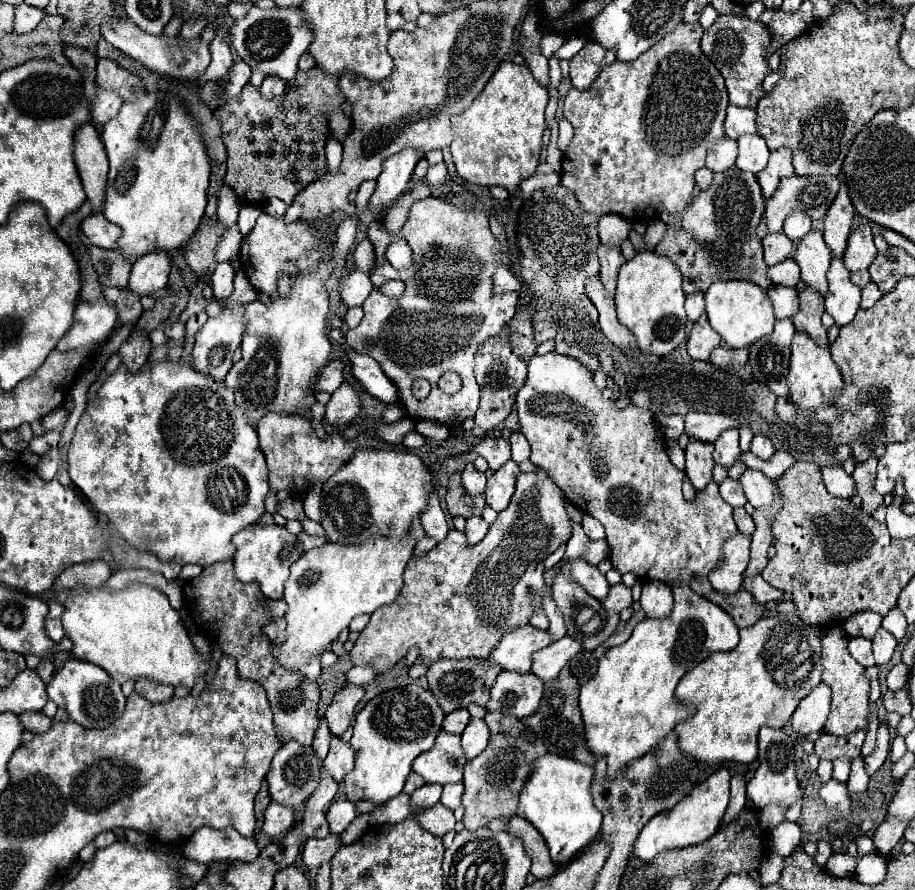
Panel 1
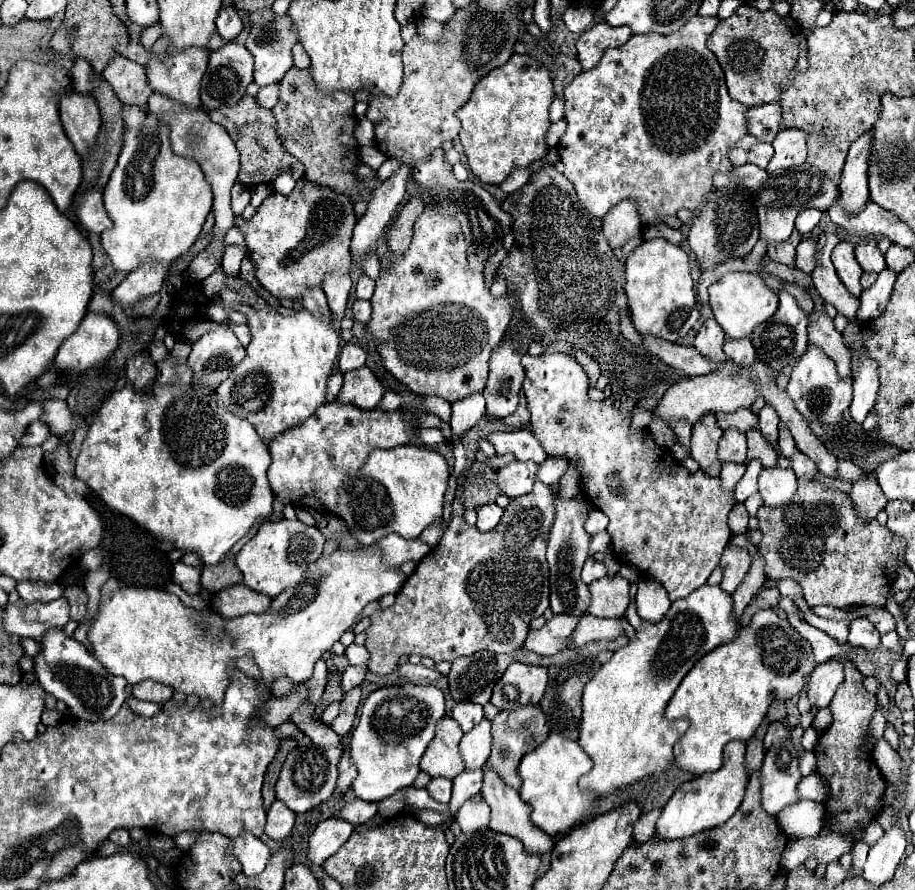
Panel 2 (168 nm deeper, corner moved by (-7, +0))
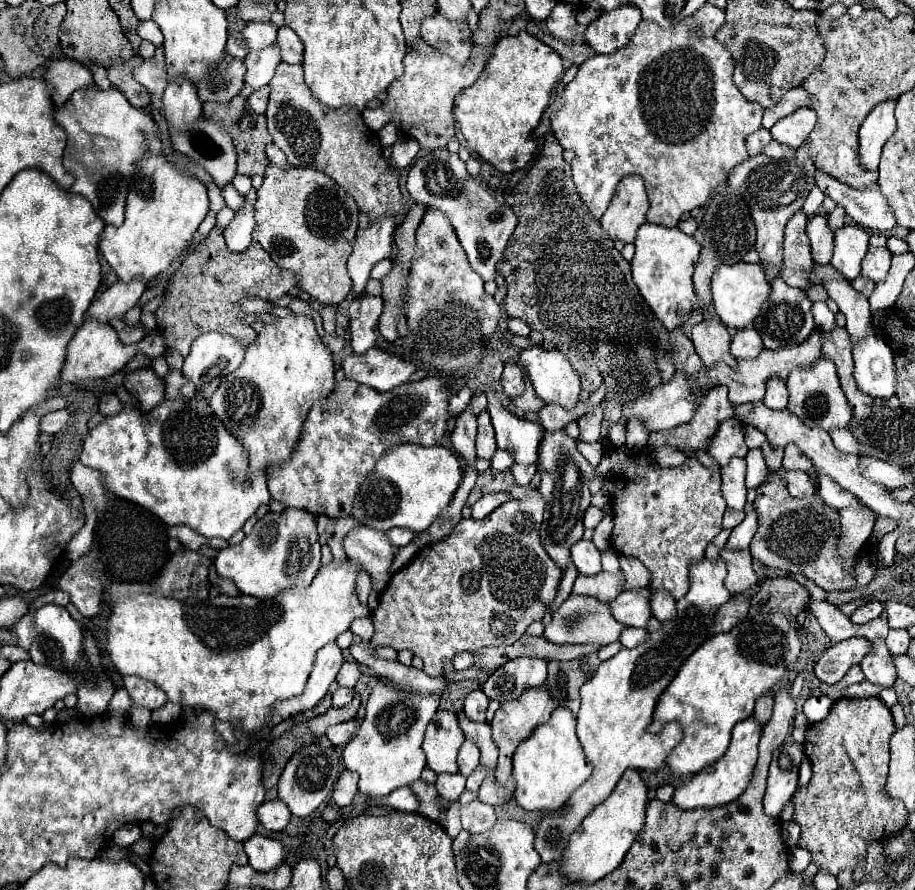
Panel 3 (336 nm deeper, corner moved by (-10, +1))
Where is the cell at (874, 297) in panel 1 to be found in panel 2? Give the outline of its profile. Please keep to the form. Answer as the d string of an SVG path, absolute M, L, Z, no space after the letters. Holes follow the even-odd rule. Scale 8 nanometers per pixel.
M885 268L873 286L869 286L867 290L861 292L861 308L857 312L857 320L861 324L875 320L879 314L883 314L891 292L893 292L893 284L897 280L897 272L891 268Z

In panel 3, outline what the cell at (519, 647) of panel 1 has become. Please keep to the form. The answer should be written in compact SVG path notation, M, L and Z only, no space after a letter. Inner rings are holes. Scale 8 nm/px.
M570 595L552 615L552 621L546 625L544 637L550 643L558 643L558 645L566 645L566 643L596 643L596 645L608 645L618 641L620 631L624 629L624 625L620 625L618 621L614 621L614 617L610 615L610 607L606 603L600 603L594 597L580 597L580 595Z

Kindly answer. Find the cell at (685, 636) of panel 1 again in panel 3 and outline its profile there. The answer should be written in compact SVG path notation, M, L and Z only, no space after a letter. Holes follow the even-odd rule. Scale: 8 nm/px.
M708 559L694 563L690 567L690 591L676 601L676 617L662 623L662 629L650 633L638 647L620 649L612 659L600 663L596 675L580 687L582 705L576 717L576 731L594 771L570 797L564 813L542 819L540 829L536 831L534 847L544 863L556 861L562 855L570 833L574 833L574 829L598 803L610 797L626 769L658 771L666 767L668 755L682 741L682 727L678 723L668 723L660 733L652 733L648 727L664 689L676 677L684 661L700 647L700 641L712 635L714 613L730 599L730 593L724 587L724 577L726 567L722 559L716 563L710 563Z

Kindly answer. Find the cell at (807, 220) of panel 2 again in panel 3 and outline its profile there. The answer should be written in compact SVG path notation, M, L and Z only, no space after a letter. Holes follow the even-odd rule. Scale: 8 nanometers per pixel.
M814 187L814 189L810 191L810 195L806 197L806 201L804 201L804 213L806 213L808 217L814 217L816 213L820 213L822 199L824 199L824 193L822 193L818 187Z

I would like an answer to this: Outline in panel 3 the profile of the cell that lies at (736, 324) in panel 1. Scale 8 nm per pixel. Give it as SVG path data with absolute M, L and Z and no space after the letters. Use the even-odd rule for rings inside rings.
M736 263L736 265L720 265L712 275L712 301L718 317L732 329L746 329L758 317L762 305L770 299L770 283L764 277L762 265Z

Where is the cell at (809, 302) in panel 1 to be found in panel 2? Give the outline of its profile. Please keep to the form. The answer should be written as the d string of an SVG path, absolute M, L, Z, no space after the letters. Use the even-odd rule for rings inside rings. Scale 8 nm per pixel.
M823 310L809 316L809 342L833 358L841 378L851 378L851 350L847 350L843 334L835 330L833 320Z

